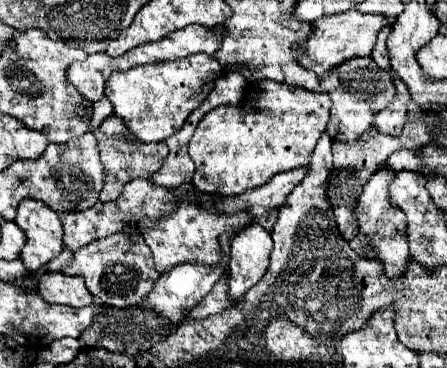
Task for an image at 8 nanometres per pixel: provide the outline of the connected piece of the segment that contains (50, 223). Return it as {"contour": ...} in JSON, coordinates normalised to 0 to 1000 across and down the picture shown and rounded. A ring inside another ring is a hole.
{"contour":[[[54,541],[40,557],[36,611],[58,633],[58,666],[45,704],[67,742],[89,736],[107,709],[139,688],[134,590],[81,541]]]}

